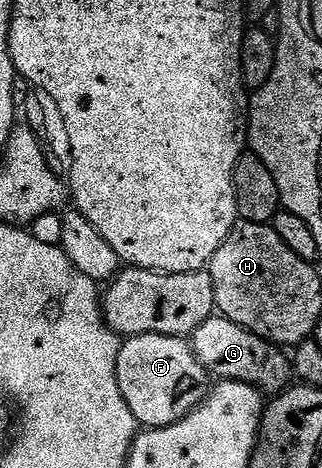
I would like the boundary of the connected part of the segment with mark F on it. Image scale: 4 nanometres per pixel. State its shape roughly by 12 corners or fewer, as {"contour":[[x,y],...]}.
{"contour":[[123,339],[120,394],[143,429],[180,422],[210,373],[189,339]]}

